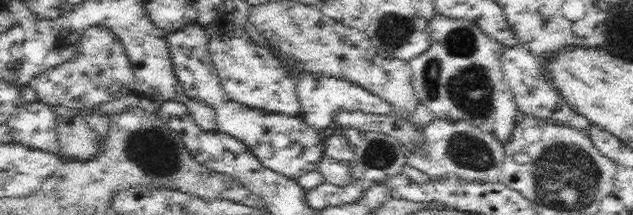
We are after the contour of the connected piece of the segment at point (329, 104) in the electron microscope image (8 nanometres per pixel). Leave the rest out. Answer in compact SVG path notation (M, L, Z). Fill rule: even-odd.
M313 72L302 76L303 79L298 82L298 98L302 103L300 117L307 123L316 127L322 133L334 130L332 117L335 109L348 109L355 112L356 110L369 113L391 114L392 107L385 98L365 89L357 82L351 82L344 78L335 78L325 76L323 73Z

